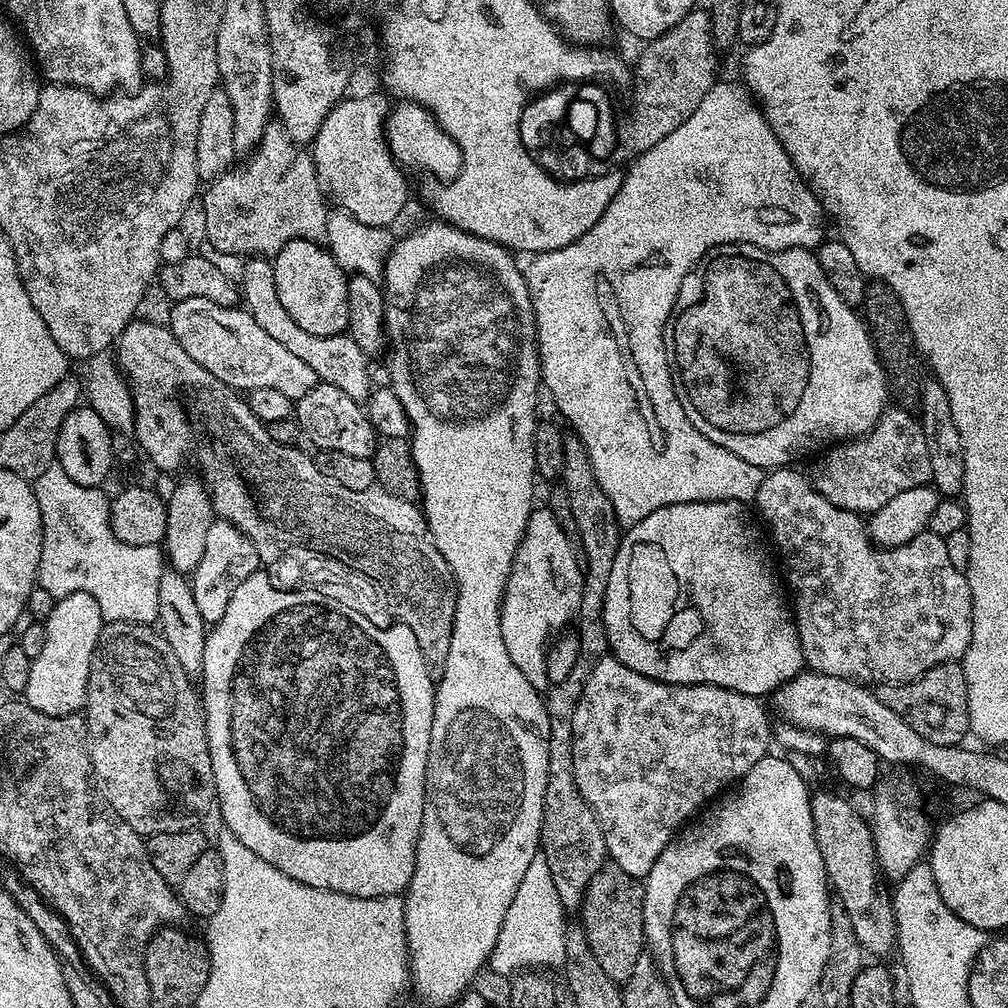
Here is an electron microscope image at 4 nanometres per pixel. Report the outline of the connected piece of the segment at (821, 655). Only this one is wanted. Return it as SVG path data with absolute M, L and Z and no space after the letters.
M792 466L771 469L765 475L762 486L758 490L754 507L764 515L765 522L772 527L772 536L776 539L781 554L784 555L785 566L788 567L786 584L790 589L791 599L794 601L796 632L800 636L805 665L813 672L821 672L827 676L837 676L843 680L854 680L865 686L872 686L877 682L880 684L906 684L909 680L916 680L923 672L930 671L934 666L959 661L970 646L970 638L974 631L972 627L972 595L967 575L961 569L956 568L954 562L950 562L950 557L946 555L944 537L927 531L918 534L918 538L897 548L879 547L872 543L872 537L868 534L868 525L861 513L842 510L838 506L834 506L834 502L822 498L822 494L812 485L811 479L805 473L803 476L802 473L795 472L794 469L795 467Z

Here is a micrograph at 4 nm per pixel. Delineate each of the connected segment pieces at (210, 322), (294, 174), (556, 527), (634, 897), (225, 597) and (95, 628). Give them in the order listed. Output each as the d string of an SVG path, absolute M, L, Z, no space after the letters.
M206 298L178 300L171 307L172 313L166 324L174 338L182 342L182 350L186 350L198 366L206 366L206 370L210 370L210 374L226 386L237 390L273 387L295 402L318 382L314 370L291 350L286 350L282 342L270 338L270 334L266 334L266 330L262 330L262 326L258 326L258 322L243 307L218 306L214 302L206 302Z
M270 122L260 143L245 160L248 161L245 162L244 169L240 169L240 166L233 167L207 185L208 193L204 196L204 232L208 235L206 240L209 245L218 251L243 258L272 258L291 240L320 242L327 237L330 208L328 204L324 205L326 195L320 189L312 153L307 147L295 144L278 122Z
M533 507L530 518L526 522L526 530L522 542L516 551L516 557L510 570L510 578L504 587L504 600L500 603L500 625L502 626L502 642L506 642L506 650L510 660L518 670L522 670L526 682L538 690L549 687L548 680L548 639L559 630L563 624L573 623L579 613L584 589L584 574L578 552L572 549L569 533L554 518L551 507Z
M605 866L590 882L584 895L584 902L579 909L586 942L594 950L602 970L610 978L623 982L634 970L634 962L645 955L646 937L644 935L644 884L637 877L631 876L615 866Z
M213 519L210 530L206 533L206 546L202 546L202 562L190 573L190 583L194 602L198 602L198 610L202 610L205 625L211 626L222 618L226 606L230 606L230 598L246 578L261 567L260 555L247 534L241 532L231 520Z
M85 592L61 596L53 604L56 605L48 620L43 621L46 642L42 645L42 654L32 660L30 682L26 682L22 696L30 706L34 706L34 710L42 714L65 716L71 712L79 713L85 707L90 662L94 658L94 650L100 641L100 631L105 626L106 617L93 596Z

